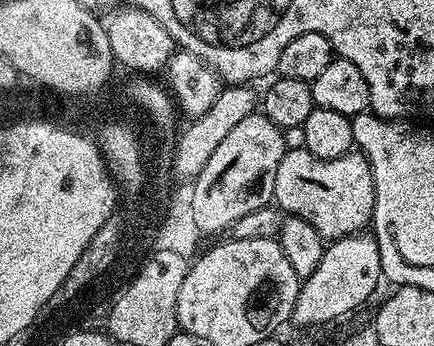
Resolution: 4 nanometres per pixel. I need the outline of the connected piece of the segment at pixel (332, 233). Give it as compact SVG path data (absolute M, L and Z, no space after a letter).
M305 149L287 150L281 157L281 165L277 165L274 202L287 215L309 221L325 241L360 234L375 212L371 163L358 149L332 159L318 159Z

